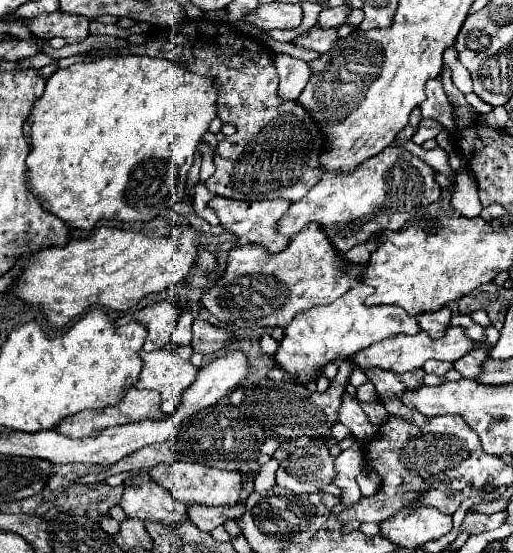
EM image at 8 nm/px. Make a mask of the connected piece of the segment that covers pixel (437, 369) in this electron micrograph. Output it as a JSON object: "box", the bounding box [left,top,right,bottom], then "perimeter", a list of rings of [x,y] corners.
{"box":[422,359,452,375],"perimeter":[[[430,359],[424,363],[422,367],[426,373],[434,373],[434,375],[444,375],[446,371],[452,369],[452,363],[442,363],[442,361],[436,361],[436,359]]]}

